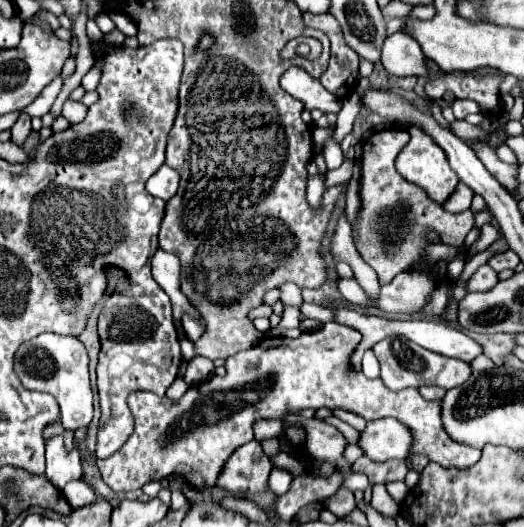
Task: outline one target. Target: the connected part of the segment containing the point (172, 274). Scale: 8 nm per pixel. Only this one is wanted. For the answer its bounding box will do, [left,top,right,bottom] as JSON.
[152,250,198,318]

